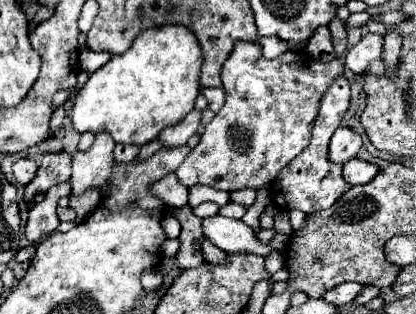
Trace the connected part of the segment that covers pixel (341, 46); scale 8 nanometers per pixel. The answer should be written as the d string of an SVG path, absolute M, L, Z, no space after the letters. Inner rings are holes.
M335 16L329 23L332 43L336 52L336 58L340 59L347 48L348 34L343 22Z

